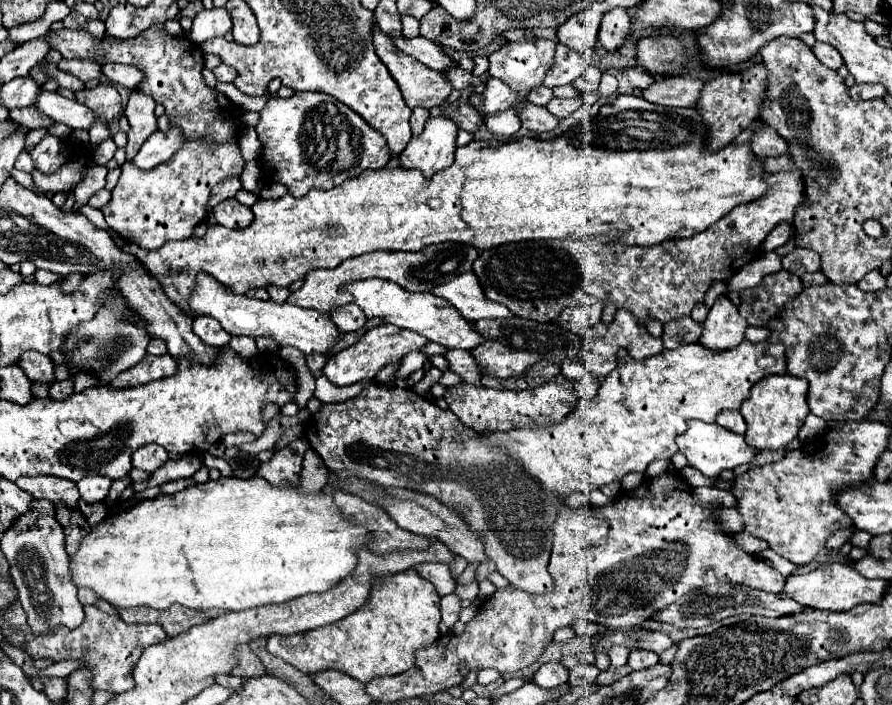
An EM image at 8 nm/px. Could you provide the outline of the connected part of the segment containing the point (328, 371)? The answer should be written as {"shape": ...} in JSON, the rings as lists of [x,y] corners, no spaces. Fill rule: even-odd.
{"shape":[[[385,323],[385,325],[375,327],[375,329],[369,329],[355,345],[351,345],[347,349],[343,349],[341,353],[329,357],[327,365],[323,367],[321,373],[337,387],[355,385],[355,383],[365,381],[365,379],[375,379],[375,375],[381,367],[385,367],[387,363],[393,363],[397,359],[403,359],[407,353],[417,351],[425,343],[427,343],[427,339],[423,339],[421,335],[411,333],[411,331],[401,331],[399,327],[393,327],[393,325]]]}

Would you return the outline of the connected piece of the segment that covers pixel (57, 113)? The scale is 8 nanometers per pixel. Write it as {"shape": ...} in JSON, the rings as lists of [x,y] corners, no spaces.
{"shape":[[[41,91],[35,105],[37,105],[39,111],[49,115],[55,123],[63,123],[63,125],[67,125],[71,129],[89,129],[97,121],[109,127],[109,123],[105,123],[105,119],[97,119],[97,115],[87,111],[85,105],[81,105],[81,103],[77,103],[73,99],[69,101],[69,99],[61,97],[59,93]]]}

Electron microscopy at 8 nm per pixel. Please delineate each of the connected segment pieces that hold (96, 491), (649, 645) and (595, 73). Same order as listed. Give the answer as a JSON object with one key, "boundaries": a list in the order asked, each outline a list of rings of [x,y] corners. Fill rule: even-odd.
{"boundaries":[[[[95,475],[95,477],[83,477],[77,483],[77,487],[79,487],[81,499],[91,505],[91,503],[99,503],[99,501],[103,501],[107,497],[109,487],[111,487],[111,479],[99,477],[99,475]]],[[[653,631],[653,633],[637,633],[635,635],[641,649],[649,649],[657,655],[661,655],[663,651],[667,651],[669,647],[673,647],[673,641],[665,635],[665,633],[659,633],[659,631]]],[[[589,65],[589,67],[583,71],[583,75],[573,81],[573,85],[575,85],[583,95],[587,95],[587,93],[591,93],[591,91],[597,91],[599,81],[601,81],[601,75],[603,75],[603,73],[601,73],[597,67]]]]}

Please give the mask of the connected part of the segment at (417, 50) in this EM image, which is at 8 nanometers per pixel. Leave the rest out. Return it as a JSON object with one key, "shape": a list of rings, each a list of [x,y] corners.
{"shape":[[[401,35],[401,37],[395,37],[393,43],[395,43],[395,47],[401,49],[403,53],[415,57],[417,61],[421,61],[423,65],[427,65],[427,67],[431,67],[431,69],[435,69],[435,71],[447,71],[447,69],[459,65],[455,59],[451,59],[451,57],[443,51],[441,45],[429,41],[429,39],[421,37],[421,35],[415,37],[415,39],[407,39],[407,37]]]}

